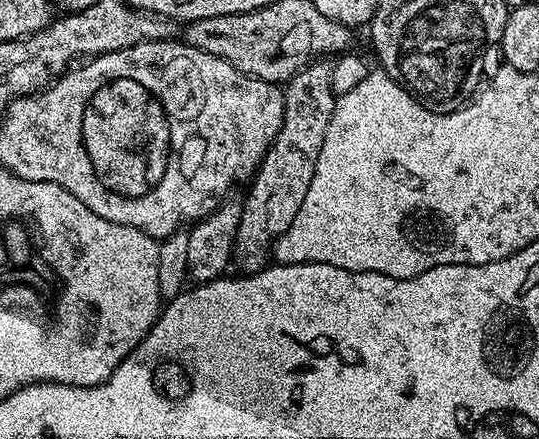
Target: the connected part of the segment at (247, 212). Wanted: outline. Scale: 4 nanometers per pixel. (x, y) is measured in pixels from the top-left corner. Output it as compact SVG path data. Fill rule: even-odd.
M326 61L310 63L285 84L282 128L266 150L253 179L249 180L250 192L246 199L241 200L242 216L232 260L239 272L253 273L267 266L274 244L286 232L288 225L296 221L296 213L300 213L300 205L304 205L308 185L312 185L316 161L320 157L320 149L324 149L324 137L328 137L328 125L332 125L335 98L332 66Z

